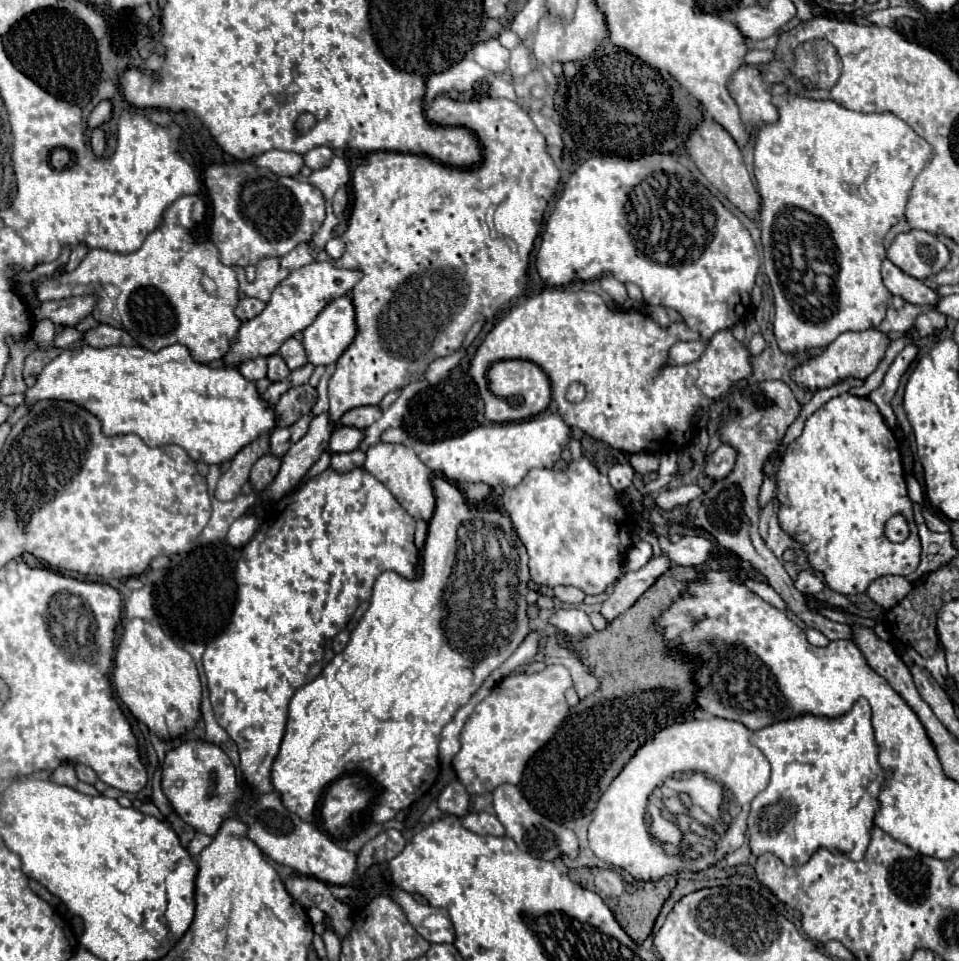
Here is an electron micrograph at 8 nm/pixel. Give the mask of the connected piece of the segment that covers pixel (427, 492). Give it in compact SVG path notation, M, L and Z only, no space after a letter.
M378 442L368 446L366 460L362 468L380 480L398 500L398 504L416 520L430 520L434 514L434 490L432 490L432 470L416 456L416 452L406 444L386 444Z

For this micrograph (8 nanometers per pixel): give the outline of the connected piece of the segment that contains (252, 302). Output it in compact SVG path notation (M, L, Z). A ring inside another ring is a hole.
M242 296L242 298L238 300L238 306L236 306L234 314L236 314L238 320L244 322L244 320L252 320L252 318L256 318L262 310L264 310L264 302L262 302L262 300Z

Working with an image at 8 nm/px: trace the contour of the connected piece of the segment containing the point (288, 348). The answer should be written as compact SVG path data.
M288 338L282 348L280 348L280 356L284 358L286 366L290 370L296 370L296 368L302 368L308 360L306 360L306 350L304 350L304 344L296 338Z

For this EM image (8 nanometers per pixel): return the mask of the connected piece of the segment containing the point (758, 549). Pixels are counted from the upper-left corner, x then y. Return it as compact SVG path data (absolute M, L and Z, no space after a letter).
M766 380L756 384L746 384L732 392L730 408L740 410L740 416L726 414L722 416L722 426L718 428L718 436L722 444L728 444L736 450L736 464L734 470L722 478L720 482L714 482L712 488L706 492L694 522L708 530L722 548L728 548L736 552L742 560L750 562L760 574L768 578L768 584L782 596L786 606L800 618L808 628L820 630L828 640L840 640L850 638L850 626L832 622L820 612L812 610L802 594L796 590L792 578L780 564L780 560L766 548L758 534L758 492L764 482L764 464L770 458L770 454L776 450L776 446L782 442L788 426L798 418L800 404L792 396L792 390L788 384L780 380Z

